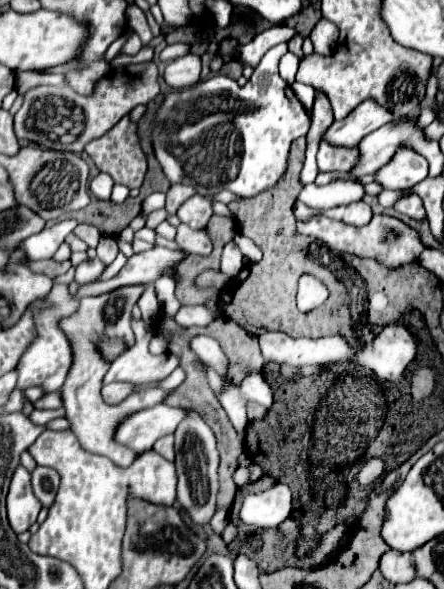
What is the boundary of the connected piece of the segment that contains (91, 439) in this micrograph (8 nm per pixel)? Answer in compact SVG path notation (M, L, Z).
M125 286L125 288L117 288L109 294L101 294L101 296L93 296L93 298L83 298L79 304L79 312L75 312L73 316L65 318L61 322L61 328L65 330L67 338L71 340L73 346L73 354L75 354L75 362L73 368L61 388L63 394L63 406L67 410L67 420L71 422L71 430L73 434L79 438L81 446L87 452L93 454L103 454L107 456L115 466L127 468L133 464L133 450L117 444L115 440L115 428L131 414L155 406L155 404L163 404L167 400L167 396L171 394L171 390L163 390L161 386L149 384L145 386L141 392L129 394L125 398L125 406L109 406L103 402L101 398L101 380L107 372L107 362L99 356L95 342L99 338L125 338L127 344L133 344L133 330L131 330L131 310L133 306L139 302L141 294L145 292L145 286Z

